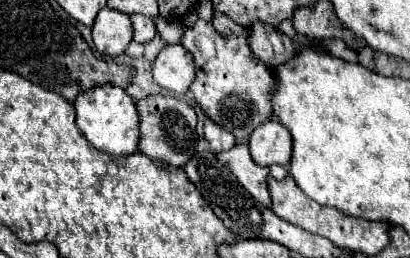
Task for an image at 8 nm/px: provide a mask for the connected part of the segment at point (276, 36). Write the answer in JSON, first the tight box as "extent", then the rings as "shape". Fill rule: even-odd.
{"extent":[247,22,295,68],"shape":[[[253,22],[247,28],[247,44],[255,56],[269,68],[277,68],[293,58],[295,46],[293,40],[281,34],[275,26],[265,22]]]}

